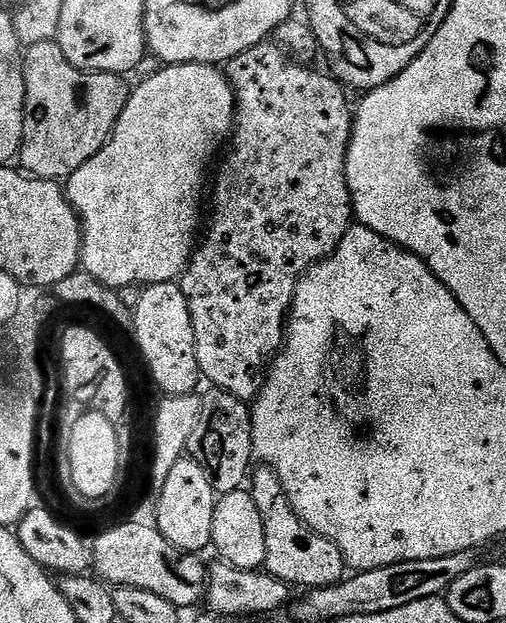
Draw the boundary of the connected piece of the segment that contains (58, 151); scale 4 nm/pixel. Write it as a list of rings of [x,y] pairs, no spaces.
[[[55,40],[29,45],[23,50],[22,56],[24,58],[24,138],[20,144],[20,152],[18,154],[18,161],[21,161],[19,164],[22,166],[25,174],[41,178],[45,181],[67,179],[71,177],[74,171],[78,171],[78,167],[82,167],[82,163],[94,159],[94,155],[98,155],[98,151],[102,151],[102,147],[105,143],[112,138],[114,127],[118,123],[118,119],[122,115],[122,111],[128,102],[129,86],[124,86],[125,78],[121,76],[121,74],[91,73],[85,69],[74,67],[68,62],[66,55],[62,55],[62,47],[56,44]]]

